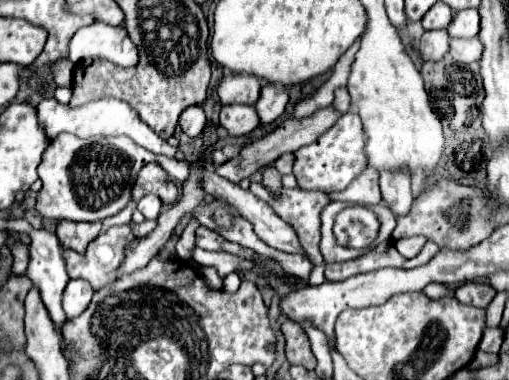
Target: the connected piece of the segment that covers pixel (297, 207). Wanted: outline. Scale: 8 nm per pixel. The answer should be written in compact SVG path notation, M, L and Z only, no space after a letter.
M254 182L250 190L264 202L268 202L274 212L286 220L298 234L302 248L308 252L310 262L322 264L322 256L318 250L320 242L320 212L330 202L324 192L284 188L280 196L272 196L260 182Z

